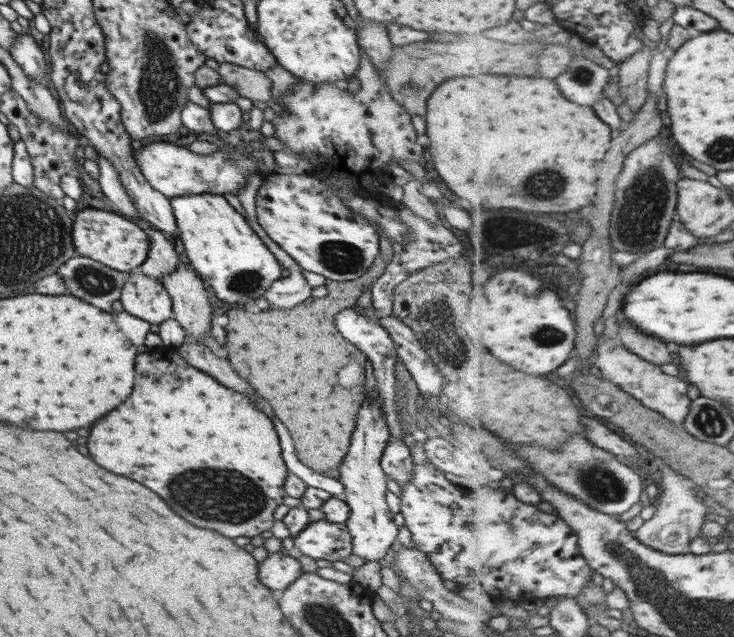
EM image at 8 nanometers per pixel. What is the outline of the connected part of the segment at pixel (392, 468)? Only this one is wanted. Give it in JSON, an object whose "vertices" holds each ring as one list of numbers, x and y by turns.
{"vertices":[[390,438,384,447,381,465,386,476,392,478,400,486,412,479,414,463,409,448,402,439]]}

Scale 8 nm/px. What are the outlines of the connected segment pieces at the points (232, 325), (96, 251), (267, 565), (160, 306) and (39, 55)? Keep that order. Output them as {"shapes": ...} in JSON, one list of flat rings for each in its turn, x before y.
{"shapes":[[[382,258,382,262,351,281,326,281,330,294,319,299,310,296,292,308,271,307,253,313,234,306,227,312,229,323,225,328,225,346,232,368,248,380,252,388,266,398,266,402,272,404,280,420,290,430,290,436,302,436,292,438,298,460,315,473,336,480,340,478,339,468,356,426,367,356,338,331,334,316,340,309,357,308,357,298,368,286,375,284,388,263,386,258]],[[88,207,74,216,72,240,77,254,120,272,140,266,150,250,150,237,142,227,115,211]],[[280,552,269,553,268,558,258,563,258,578,270,590,286,590,296,578,302,576,298,559]],[[129,274,126,279,125,286,121,292,120,302,124,310,135,317,143,326,150,324,162,324,164,320,173,317,172,301,170,295,165,290,162,282,152,276,144,276,144,274]],[[25,33,15,39,8,52,29,78,46,87,49,86,49,80,46,74,46,58,41,47,35,33]]]}

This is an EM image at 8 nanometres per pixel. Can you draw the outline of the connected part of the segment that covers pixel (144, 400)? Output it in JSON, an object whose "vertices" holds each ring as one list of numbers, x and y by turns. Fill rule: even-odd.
{"vertices":[[165,346,150,350,150,354,138,354,136,356,136,382,134,382,134,390,132,390,132,396,126,398,126,402,122,402,116,410,112,410,110,414,106,414,102,420,98,420,94,424,94,428,90,430,90,436,88,436,88,450,90,450,90,456,96,464,100,464,102,468,114,472,114,474,120,474,120,476,126,476,126,478,132,478,140,484,144,484,146,488,150,488,152,492,156,492,164,502,168,502,168,506,178,514,182,516,184,520,192,522,194,526,198,528,210,528,210,530,216,530,228,538,238,538,238,536,258,536,266,530,270,530,274,525,274,511,278,506,282,505,282,499,284,499,285,489,283,488,284,481,286,481,286,475,288,470,282,462,282,454,280,454,280,444,278,444,278,436,276,436,276,430,272,426,272,422,262,416,260,410,254,410,254,406,250,406,250,402,236,394,234,390,230,388,224,388,222,384,218,384,218,380,212,378,209,374,190,366,190,363,186,362,186,359,181,357,178,348,166,348]]}

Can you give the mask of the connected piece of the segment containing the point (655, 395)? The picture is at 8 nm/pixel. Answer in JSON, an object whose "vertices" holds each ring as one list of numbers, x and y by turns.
{"vertices":[[603,335,599,337,599,349,597,350,595,364,607,380,618,383,626,392,643,401,648,408,664,414,672,422,684,427,695,401,690,398,689,382,685,376,666,374,660,365,654,364,632,352,625,346,621,338,609,338]]}

